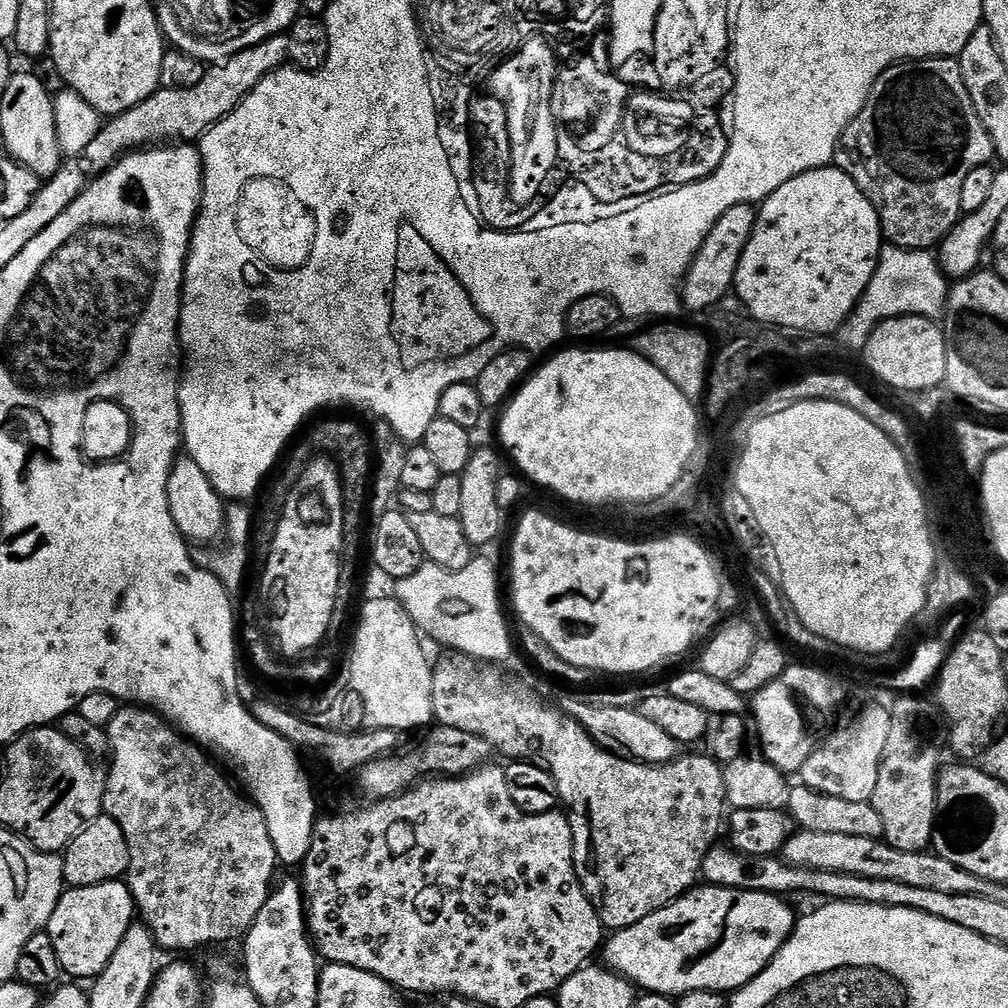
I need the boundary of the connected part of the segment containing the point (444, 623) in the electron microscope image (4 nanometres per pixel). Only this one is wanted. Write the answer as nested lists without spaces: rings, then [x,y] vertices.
[[[473,558],[466,570],[446,570],[425,562],[410,578],[395,581],[394,588],[395,599],[427,639],[429,636],[477,662],[500,662],[496,660],[511,654],[514,640],[508,637],[508,624],[500,609],[500,584],[490,561]]]

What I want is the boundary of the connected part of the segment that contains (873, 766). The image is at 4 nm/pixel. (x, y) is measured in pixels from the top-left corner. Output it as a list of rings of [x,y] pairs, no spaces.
[[[834,732],[810,754],[808,761],[800,767],[799,783],[805,788],[813,788],[816,792],[821,792],[824,796],[846,798],[846,802],[867,804],[874,794],[874,786],[878,784],[878,766],[884,741],[880,738],[852,740],[848,732]]]

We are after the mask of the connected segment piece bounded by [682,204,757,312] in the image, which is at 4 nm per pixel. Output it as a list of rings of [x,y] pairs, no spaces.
[[[743,204],[730,206],[730,210],[726,210],[726,214],[718,218],[714,230],[710,230],[706,242],[702,242],[692,265],[688,267],[688,275],[684,277],[682,304],[685,309],[704,312],[707,308],[722,303],[728,292],[730,296],[736,282],[738,266],[742,262],[742,254],[746,250],[746,242],[750,242],[750,234],[754,234],[756,213],[757,209],[753,205]]]

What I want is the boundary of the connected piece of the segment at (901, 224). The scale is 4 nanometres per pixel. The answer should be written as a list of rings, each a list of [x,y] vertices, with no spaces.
[[[937,58],[934,60],[910,60],[902,64],[893,64],[880,75],[878,82],[870,90],[870,98],[860,111],[860,116],[850,122],[848,129],[842,134],[840,145],[836,148],[835,167],[841,168],[866,194],[866,198],[880,215],[880,231],[883,239],[894,248],[909,248],[910,250],[932,250],[947,238],[950,230],[962,219],[960,203],[962,202],[962,186],[973,170],[978,170],[993,163],[996,151],[994,142],[986,134],[986,126],[982,126],[982,118],[974,110],[974,102],[970,102],[970,90],[966,90],[966,82],[962,78],[957,61],[952,58]]]

